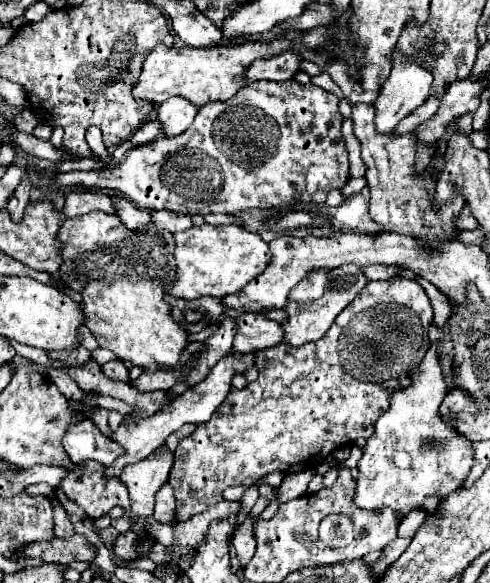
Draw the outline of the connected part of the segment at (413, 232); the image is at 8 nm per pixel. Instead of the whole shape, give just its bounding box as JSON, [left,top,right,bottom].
[352,102,462,248]

